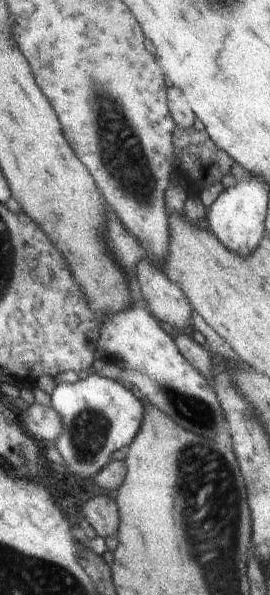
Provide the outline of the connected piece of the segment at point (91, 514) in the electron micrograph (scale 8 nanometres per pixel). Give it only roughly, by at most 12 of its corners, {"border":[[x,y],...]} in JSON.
{"border":[[95,496],[84,516],[107,537],[117,533],[120,517],[115,498]]}

